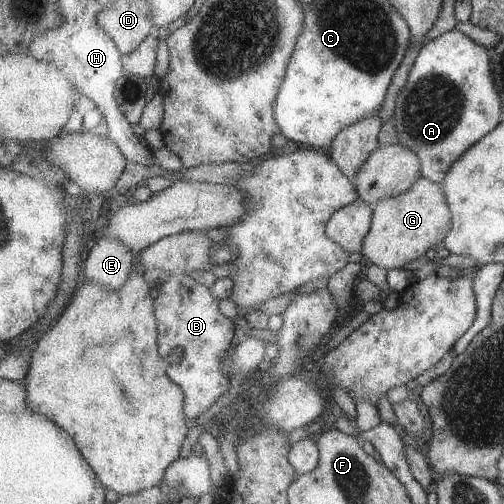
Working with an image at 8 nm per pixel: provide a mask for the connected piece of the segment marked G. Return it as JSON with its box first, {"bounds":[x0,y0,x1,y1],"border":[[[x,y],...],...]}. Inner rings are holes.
{"bounds":[362,179,452,270],"border":[[[428,179],[415,185],[400,196],[381,200],[374,206],[372,230],[364,239],[362,254],[369,263],[387,270],[403,269],[427,250],[442,245],[452,230],[452,211],[448,206],[444,188]]]}

